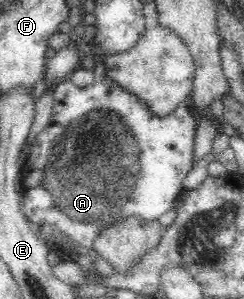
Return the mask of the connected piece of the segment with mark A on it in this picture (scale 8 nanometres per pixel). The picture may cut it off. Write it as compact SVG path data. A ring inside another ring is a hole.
M96 62L93 72L93 82L90 85L82 86L82 89L76 89L76 93L68 93L68 83L62 82L56 87L50 123L40 131L31 143L29 154L24 159L24 165L20 168L18 179L22 213L32 224L32 227L39 233L43 224L51 226L59 230L67 240L89 251L94 250L93 244L100 237L102 229L106 229L108 225L112 225L112 223L116 225L116 223L120 223L120 220L130 217L138 217L144 219L145 222L152 222L152 220L158 220L161 215L173 209L174 199L184 191L182 181L192 166L194 133L199 120L192 114L188 102L180 104L170 115L158 118L148 111L148 106L144 105L144 102L140 102L140 99L134 98L134 95L128 94L128 91L123 90L108 78L104 63Z

